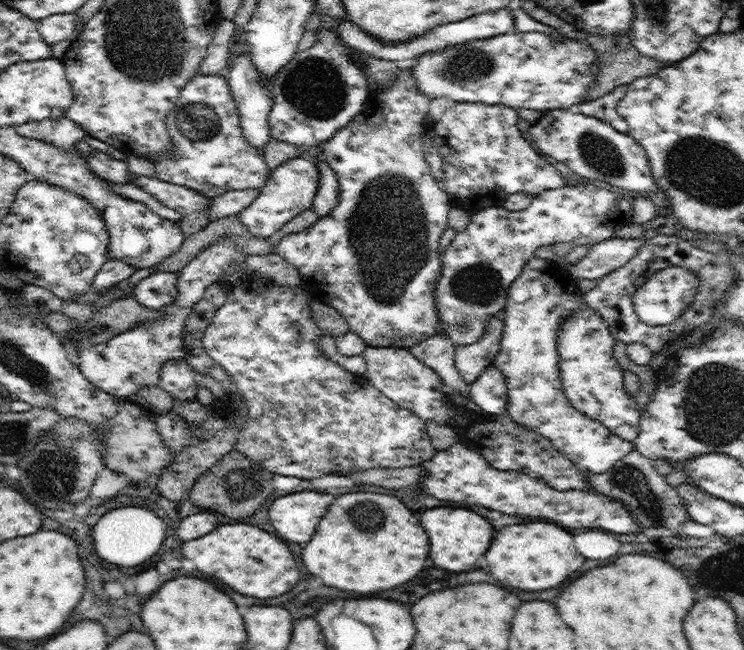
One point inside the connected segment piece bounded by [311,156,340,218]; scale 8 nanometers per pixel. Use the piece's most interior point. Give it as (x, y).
(327, 196)

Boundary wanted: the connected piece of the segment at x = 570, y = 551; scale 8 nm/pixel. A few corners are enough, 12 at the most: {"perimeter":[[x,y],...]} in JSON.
{"perimeter":[[548,522],[496,532],[486,562],[496,580],[548,590],[584,556]]}

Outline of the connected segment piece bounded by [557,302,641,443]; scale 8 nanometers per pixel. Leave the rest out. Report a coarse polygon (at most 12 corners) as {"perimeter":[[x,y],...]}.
{"perimeter":[[583,302],[558,333],[564,396],[632,443],[641,412]]}

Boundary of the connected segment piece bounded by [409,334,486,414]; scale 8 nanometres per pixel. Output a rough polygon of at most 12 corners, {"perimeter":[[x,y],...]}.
{"perimeter":[[446,335],[421,340],[409,351],[439,374],[445,392],[457,390],[464,406],[482,414],[455,365]]}

